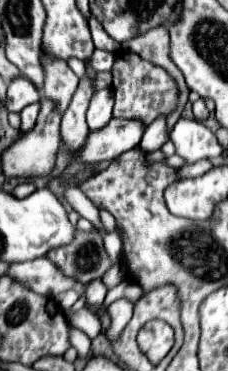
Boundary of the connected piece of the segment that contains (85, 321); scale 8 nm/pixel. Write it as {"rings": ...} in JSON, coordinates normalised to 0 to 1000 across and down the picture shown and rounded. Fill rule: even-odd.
{"rings":[[[364,827],[364,833],[329,838],[329,844],[303,844],[294,860],[303,860],[303,876],[311,876],[311,881],[364,892],[390,914],[417,914],[417,908],[425,908],[443,871],[434,871],[434,860],[417,854],[408,838],[382,838],[382,833]]]}

